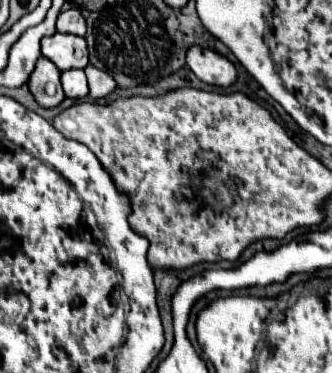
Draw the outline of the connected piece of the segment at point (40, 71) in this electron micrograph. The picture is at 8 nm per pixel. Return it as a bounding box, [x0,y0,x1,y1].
[29,58,65,108]

